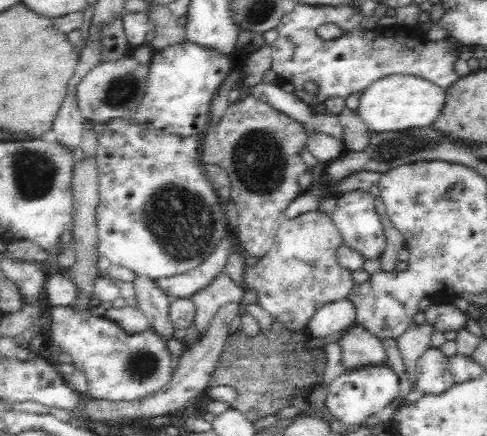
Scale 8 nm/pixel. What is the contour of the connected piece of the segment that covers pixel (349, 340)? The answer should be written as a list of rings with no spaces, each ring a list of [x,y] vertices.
[[[356,322],[349,327],[347,335],[338,340],[342,349],[342,364],[347,370],[363,366],[384,366],[388,355],[382,340],[374,337]]]

